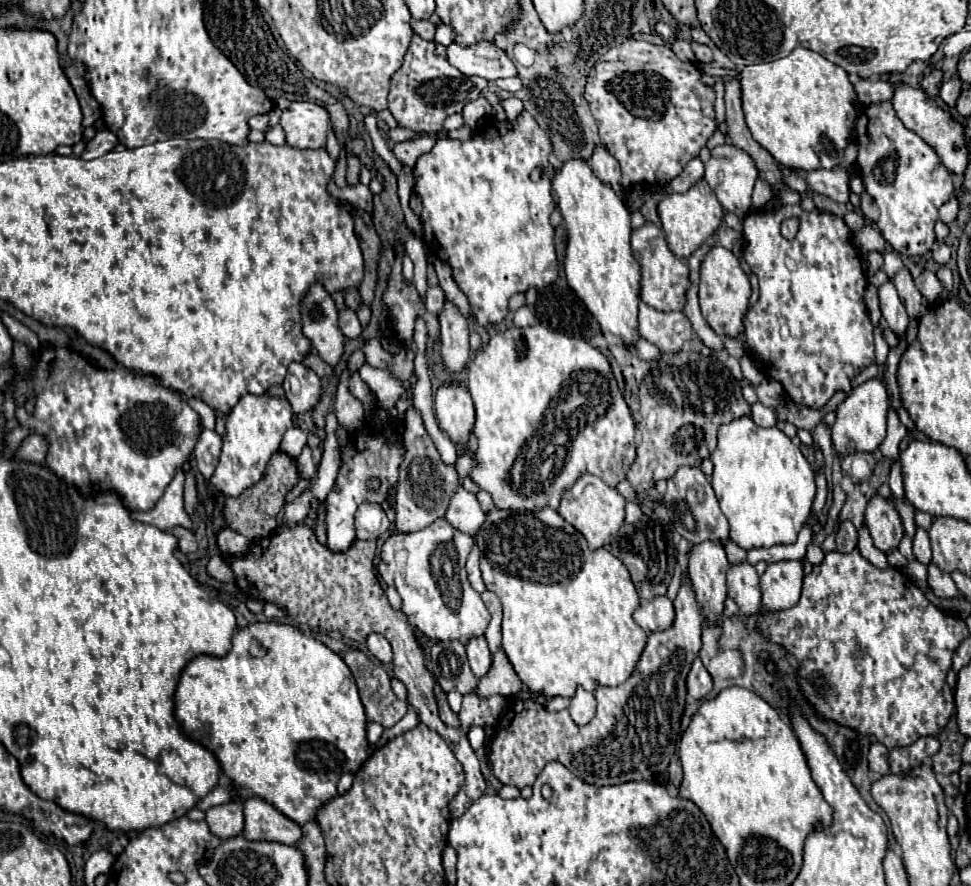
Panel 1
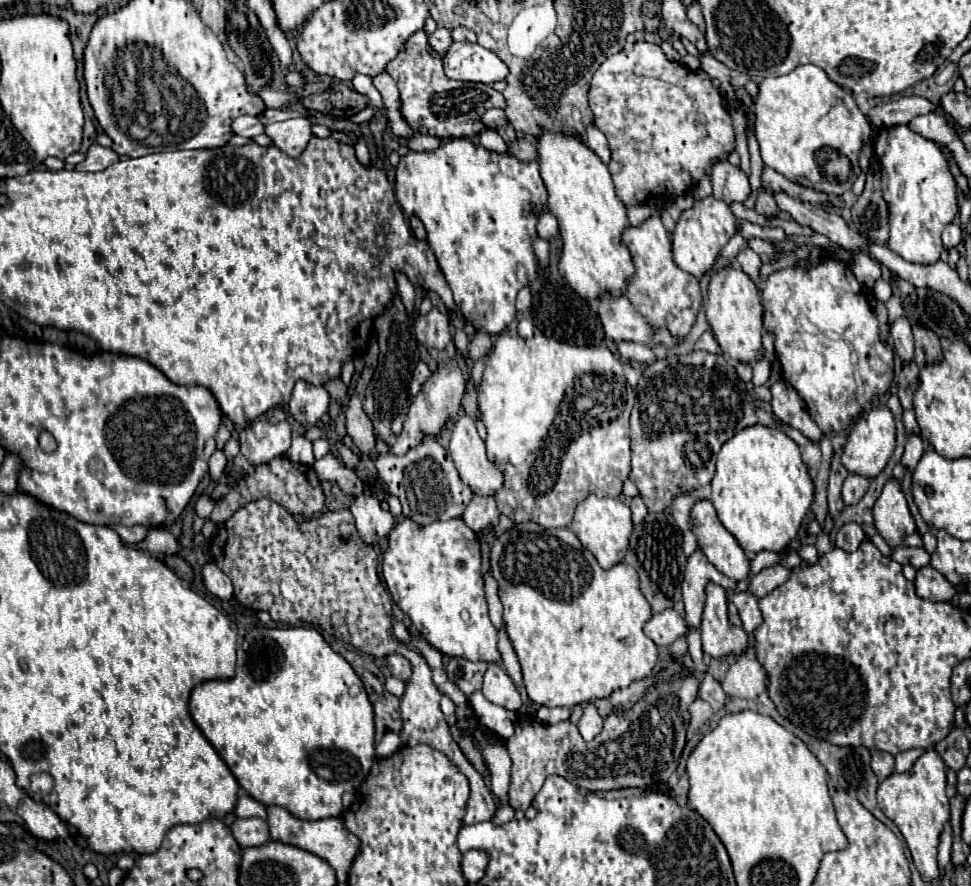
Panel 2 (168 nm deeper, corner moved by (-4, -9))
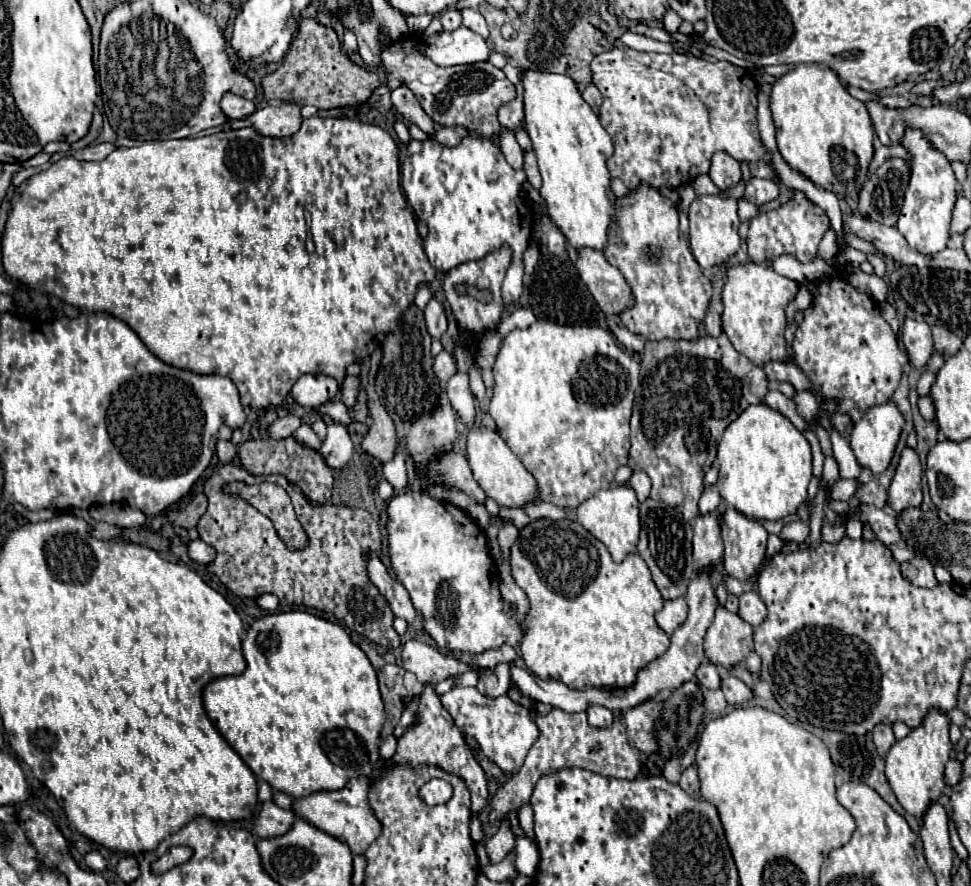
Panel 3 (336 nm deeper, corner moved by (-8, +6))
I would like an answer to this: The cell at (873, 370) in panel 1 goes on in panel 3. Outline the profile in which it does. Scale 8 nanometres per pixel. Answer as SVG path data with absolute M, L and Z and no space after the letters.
M720 334L718 338L714 338L714 336L702 336L702 338L698 338L698 340L654 340L654 342L648 342L646 348L644 348L644 354L642 354L642 362L640 362L640 376L642 376L642 386L640 386L640 392L638 392L638 396L636 396L636 400L634 400L634 414L632 414L632 420L630 420L630 440L632 440L632 448L630 448L630 462L628 462L628 466L630 466L634 472L642 470L642 472L646 472L646 474L650 476L650 480L652 480L652 494L650 494L650 498L656 500L656 494L658 494L658 498L660 498L662 502L666 502L666 504L670 504L672 508L676 508L676 510L684 516L684 520L690 522L690 520L694 520L694 518L698 516L698 498L700 498L700 494L702 494L702 490L704 490L704 486L702 486L702 476L704 476L704 472L712 466L712 462L714 462L714 458L716 458L716 442L722 438L726 426L728 426L730 422L734 422L752 402L758 404L758 402L764 400L764 394L768 392L768 388L766 388L766 384L768 384L766 374L764 374L764 370L762 370L760 366L750 364L750 360L748 360L746 356L742 356L742 354L730 344L730 340L726 338L726 334Z

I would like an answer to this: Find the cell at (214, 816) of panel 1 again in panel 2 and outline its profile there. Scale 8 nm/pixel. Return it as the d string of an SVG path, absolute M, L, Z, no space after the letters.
M260 817L236 819L236 823L232 825L232 835L236 837L236 841L242 849L244 847L260 847L270 841L268 823Z

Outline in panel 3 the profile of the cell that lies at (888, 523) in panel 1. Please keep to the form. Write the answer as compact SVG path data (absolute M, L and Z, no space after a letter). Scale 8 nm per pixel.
M904 448L892 484L888 488L888 502L896 516L902 514L906 508L920 508L922 504L920 478L922 468L916 452L912 448Z

